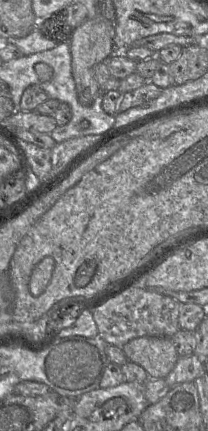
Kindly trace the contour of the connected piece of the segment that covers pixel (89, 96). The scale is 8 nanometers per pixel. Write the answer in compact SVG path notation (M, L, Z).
M87 19L72 32L72 75L83 105L91 105L104 93L93 76L93 67L115 53L114 34L114 22L105 19Z

